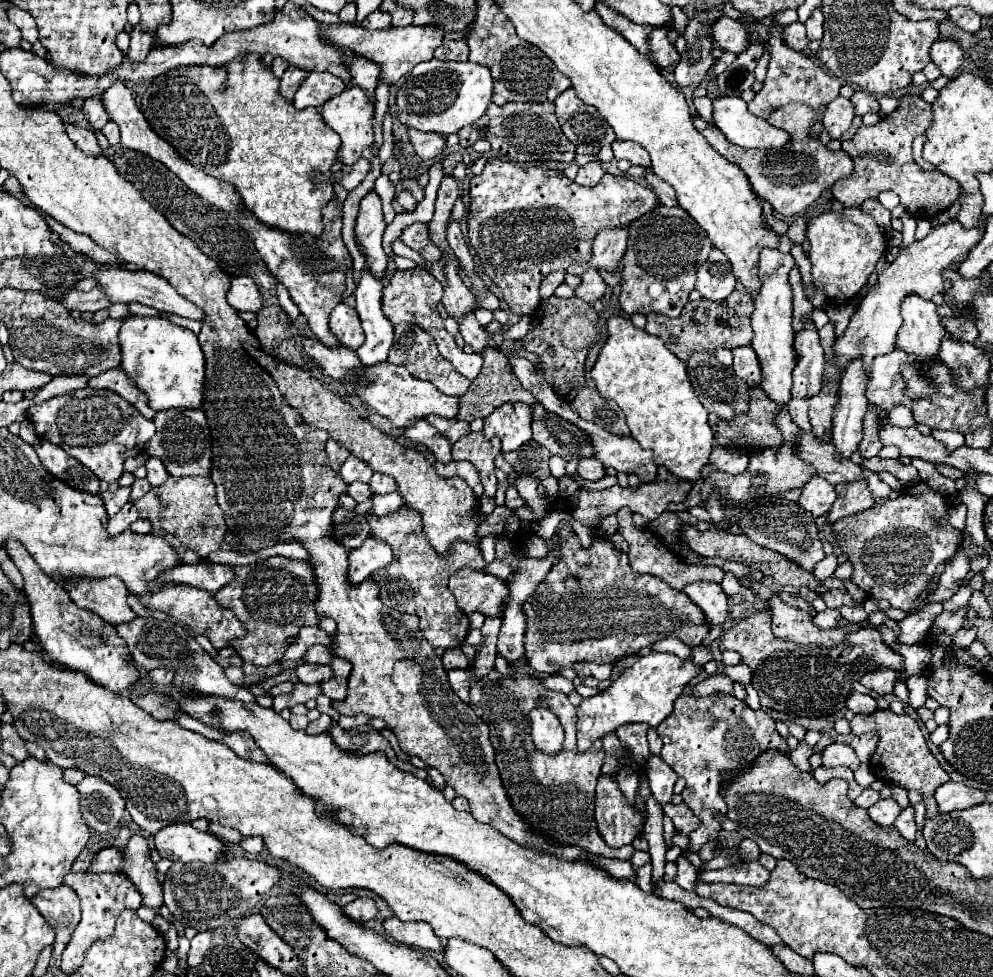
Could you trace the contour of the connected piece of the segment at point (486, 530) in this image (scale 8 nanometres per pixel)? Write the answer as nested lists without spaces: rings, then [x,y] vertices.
[[[497,506],[487,516],[487,520],[483,522],[483,528],[479,528],[479,538],[485,538],[485,536],[501,536],[503,534],[503,528],[505,528],[505,522],[507,522],[509,516],[511,516],[511,510],[509,508]]]

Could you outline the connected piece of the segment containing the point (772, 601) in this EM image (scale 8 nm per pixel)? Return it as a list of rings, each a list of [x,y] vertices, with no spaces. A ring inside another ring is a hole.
[[[777,596],[769,598],[769,610],[773,612],[773,632],[781,640],[791,640],[795,644],[819,644],[823,648],[847,644],[847,634],[859,630],[859,624],[847,624],[831,630],[821,630],[813,624],[813,616],[807,612],[783,604]]]

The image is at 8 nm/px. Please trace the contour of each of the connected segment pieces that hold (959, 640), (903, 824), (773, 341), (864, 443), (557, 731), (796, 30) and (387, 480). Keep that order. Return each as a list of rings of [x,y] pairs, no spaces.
[[[959,628],[957,630],[957,634],[955,634],[955,644],[957,646],[963,646],[963,648],[969,648],[973,642],[975,642],[975,638],[977,638],[977,632],[975,632],[975,628]]]
[[[905,808],[901,812],[901,816],[895,820],[893,824],[901,836],[905,836],[909,842],[915,842],[915,834],[917,834],[917,828],[915,828],[915,818],[913,818],[913,808]]]
[[[763,250],[759,260],[759,278],[763,282],[759,296],[755,296],[755,310],[751,316],[753,326],[753,340],[751,346],[759,358],[761,366],[761,388],[763,392],[775,402],[775,404],[787,404],[791,398],[791,372],[795,368],[795,350],[793,350],[793,326],[791,326],[791,314],[793,314],[793,302],[791,302],[791,284],[789,284],[789,272],[795,266],[793,256],[781,254],[779,250]]]
[[[869,404],[867,410],[869,412],[863,416],[863,440],[859,444],[859,452],[865,458],[875,456],[883,448],[879,440],[879,420],[887,418],[887,410],[877,408],[875,404]]]
[[[533,708],[529,712],[529,720],[531,720],[531,740],[535,748],[539,748],[543,754],[557,754],[559,750],[563,750],[561,724],[551,710]]]
[[[793,22],[783,28],[783,42],[793,50],[805,50],[809,40],[805,38],[805,26],[801,22]]]
[[[375,472],[371,482],[369,482],[369,488],[373,490],[373,494],[389,494],[389,492],[397,492],[397,484],[391,476],[387,474],[381,474],[381,472]]]

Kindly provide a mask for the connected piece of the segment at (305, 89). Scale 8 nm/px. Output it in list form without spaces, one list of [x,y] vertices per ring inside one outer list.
[[[309,72],[307,80],[295,92],[293,104],[297,110],[305,110],[309,106],[323,106],[331,96],[343,92],[343,88],[343,80],[329,72]]]

